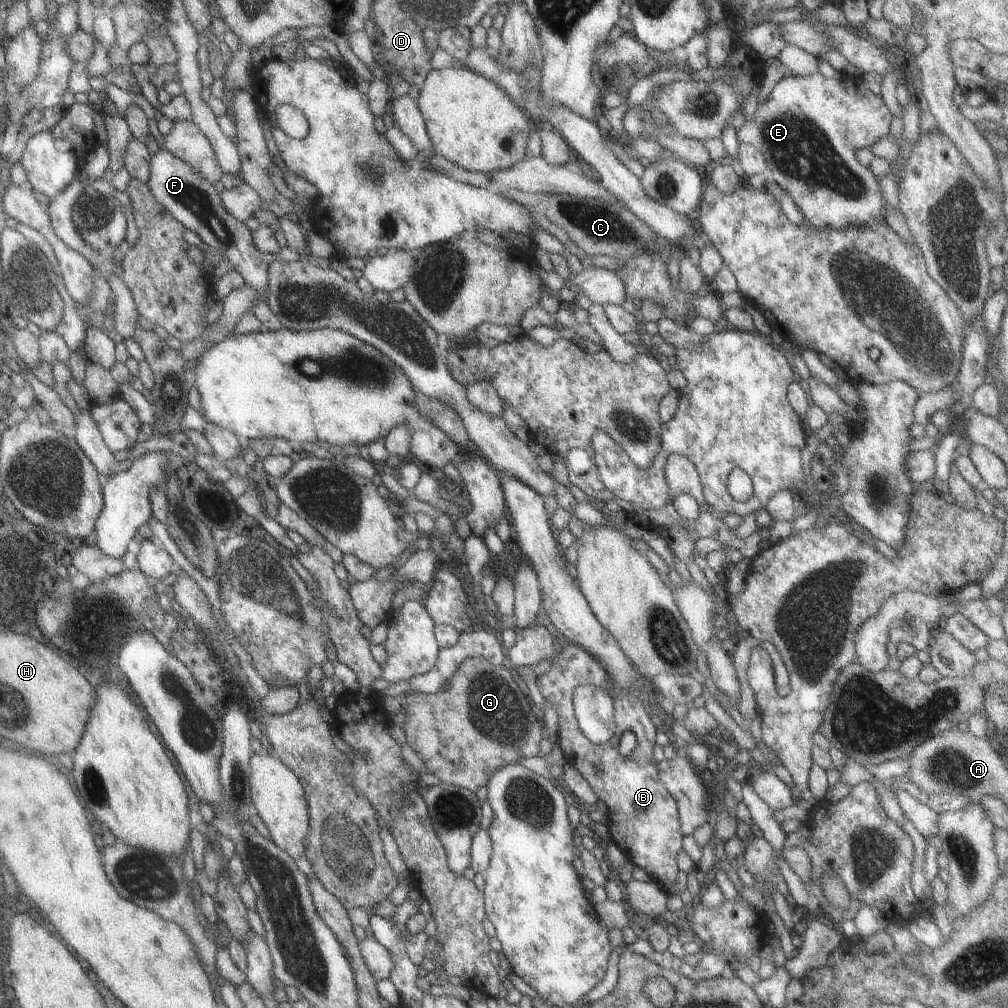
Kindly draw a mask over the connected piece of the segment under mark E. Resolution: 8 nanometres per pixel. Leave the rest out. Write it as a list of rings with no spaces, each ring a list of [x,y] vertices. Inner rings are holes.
[[[818,73],[808,76],[790,74],[783,78],[780,77],[779,81],[771,88],[767,98],[765,98],[762,103],[759,102],[759,104],[756,105],[753,118],[745,120],[736,134],[737,142],[751,144],[751,146],[755,146],[755,148],[759,150],[759,154],[761,154],[763,160],[765,160],[767,166],[767,177],[789,194],[789,198],[793,200],[795,206],[799,209],[806,224],[817,229],[839,230],[839,228],[847,228],[847,226],[862,226],[873,222],[873,220],[882,220],[883,210],[881,210],[881,208],[883,208],[884,202],[881,198],[881,192],[879,192],[879,186],[877,186],[877,180],[873,178],[874,175],[868,168],[861,166],[861,164],[857,162],[855,150],[860,150],[861,148],[869,149],[878,138],[885,137],[888,134],[891,119],[891,112],[887,110],[880,96],[872,94],[866,89],[859,77],[840,75],[838,78],[824,78]]]

